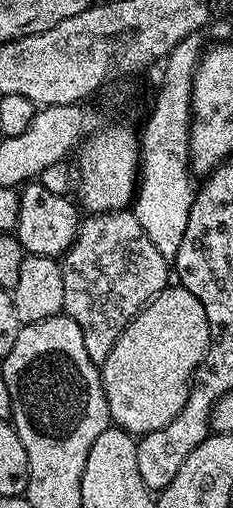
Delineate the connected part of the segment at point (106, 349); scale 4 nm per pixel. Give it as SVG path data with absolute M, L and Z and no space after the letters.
M123 209L87 214L78 224L74 244L60 262L64 273L63 312L80 325L88 357L101 365L116 345L116 337L168 285L168 261L160 257L160 249L152 245L133 210Z

